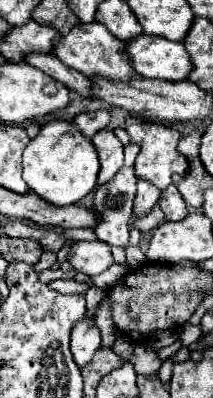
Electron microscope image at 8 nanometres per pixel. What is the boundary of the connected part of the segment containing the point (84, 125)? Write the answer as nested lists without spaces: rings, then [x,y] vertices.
[[[95,111],[95,113],[79,113],[73,123],[77,125],[77,129],[91,139],[99,129],[105,129],[109,123],[109,113],[107,111]]]

